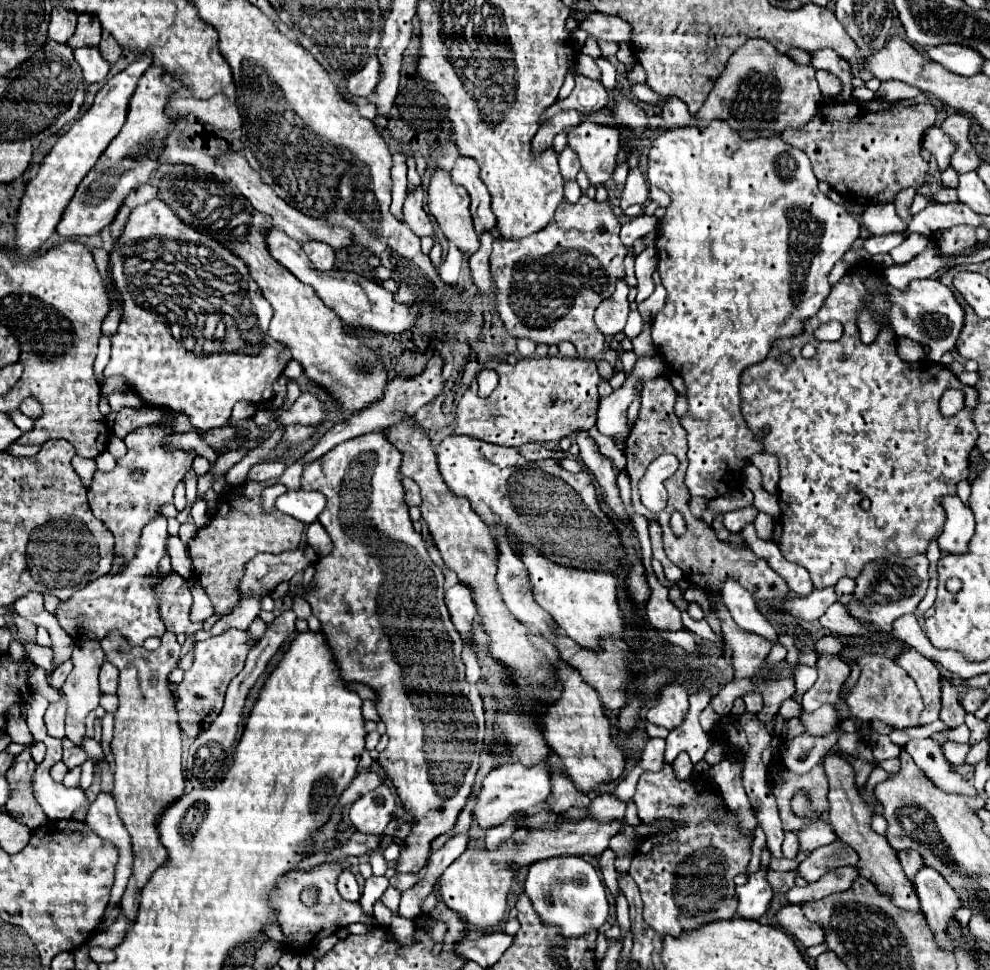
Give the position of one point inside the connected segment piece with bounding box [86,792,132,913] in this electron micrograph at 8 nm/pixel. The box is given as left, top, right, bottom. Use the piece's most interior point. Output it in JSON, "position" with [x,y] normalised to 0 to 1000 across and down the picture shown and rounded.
{"position":[104,843]}

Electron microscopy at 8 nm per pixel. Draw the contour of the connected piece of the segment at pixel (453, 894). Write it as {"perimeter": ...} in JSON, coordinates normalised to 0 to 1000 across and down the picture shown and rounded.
{"perimeter":[[[586,845],[586,847],[564,847],[564,849],[549,849],[545,854],[535,854],[535,860],[527,866],[527,868],[521,868],[519,862],[511,868],[507,868],[503,872],[503,876],[491,876],[491,874],[473,874],[469,880],[465,880],[457,893],[446,901],[444,905],[444,924],[448,928],[448,932],[453,936],[457,936],[459,940],[467,942],[467,946],[475,953],[475,955],[481,955],[485,959],[499,959],[501,955],[505,955],[507,946],[509,946],[509,938],[511,938],[511,928],[513,928],[513,918],[515,918],[515,911],[517,911],[517,905],[519,905],[519,899],[529,895],[529,893],[535,893],[537,889],[541,887],[547,887],[547,885],[560,885],[560,882],[604,882],[608,880],[612,874],[614,874],[614,868],[618,862],[630,858],[630,849],[626,845],[618,845],[618,847],[602,847],[602,845]]]}

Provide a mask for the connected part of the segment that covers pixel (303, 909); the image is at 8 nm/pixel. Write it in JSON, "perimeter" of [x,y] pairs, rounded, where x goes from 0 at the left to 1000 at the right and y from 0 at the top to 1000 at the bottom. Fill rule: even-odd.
{"perimeter":[[[327,889],[311,899],[293,899],[293,901],[287,901],[285,903],[285,909],[281,909],[281,913],[277,915],[277,922],[273,922],[273,932],[277,934],[277,938],[281,940],[281,953],[283,953],[283,959],[287,961],[287,965],[291,967],[289,971],[289,977],[295,981],[295,984],[309,984],[313,979],[317,979],[317,975],[333,965],[333,963],[339,963],[339,959],[343,957],[349,957],[358,951],[372,951],[374,957],[378,957],[378,946],[372,946],[364,932],[360,930],[352,930],[347,928],[341,918],[339,918],[339,907],[341,907],[341,901],[345,899],[345,891],[341,889]],[[309,913],[321,913],[323,915],[323,928],[319,934],[311,936],[303,930],[303,920],[309,915]]]}

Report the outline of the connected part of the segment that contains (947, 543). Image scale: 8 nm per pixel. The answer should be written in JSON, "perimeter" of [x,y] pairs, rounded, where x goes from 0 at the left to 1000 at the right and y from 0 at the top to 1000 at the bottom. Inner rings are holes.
{"perimeter":[[[954,511],[952,524],[956,528],[956,538],[947,553],[949,567],[958,571],[972,571],[984,551],[984,530],[968,511]]]}

